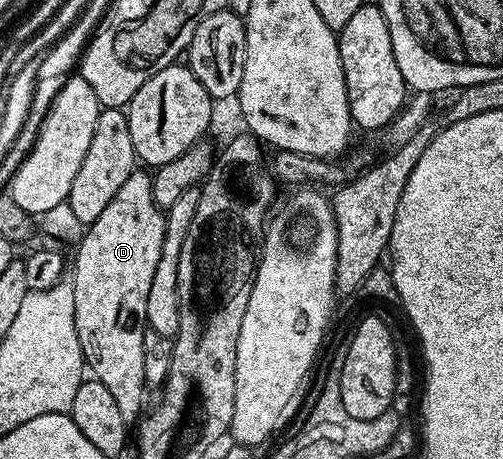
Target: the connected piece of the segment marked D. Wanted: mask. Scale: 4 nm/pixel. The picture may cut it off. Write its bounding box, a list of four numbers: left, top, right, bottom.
[71,171,165,428]

